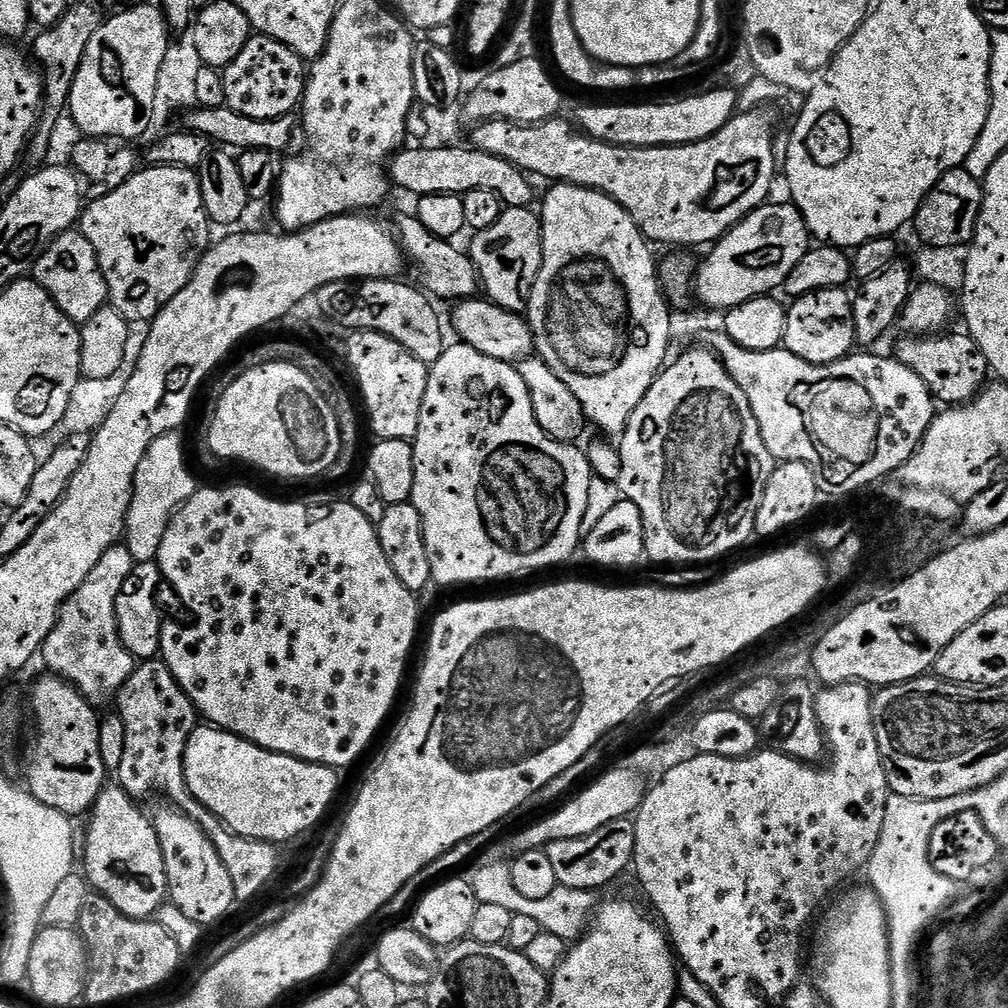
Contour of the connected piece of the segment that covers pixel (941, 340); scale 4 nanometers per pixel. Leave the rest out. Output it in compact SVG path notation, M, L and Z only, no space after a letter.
M940 334L935 338L904 338L908 340L902 341L897 346L894 356L895 359L901 360L906 366L910 366L910 370L914 370L918 374L918 378L922 378L922 382L926 382L926 386L932 392L933 397L941 405L963 406L980 395L989 379L987 376L990 376L990 369L978 342L974 342L972 336L967 334L961 334L961 336L948 335Z

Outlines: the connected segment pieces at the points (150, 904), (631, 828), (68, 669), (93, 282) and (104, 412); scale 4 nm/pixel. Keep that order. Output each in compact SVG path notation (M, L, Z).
M106 788L101 792L90 810L90 824L84 832L82 872L89 887L114 903L122 913L147 919L165 901L168 883L155 825L133 804L131 796L121 788Z
M631 819L615 820L594 830L594 834L554 842L548 845L546 851L554 866L557 885L574 890L593 891L606 887L611 880L618 879L624 871L632 868L635 841L635 823Z
M114 546L102 554L98 566L90 570L86 582L60 608L54 630L46 638L42 660L49 673L68 681L93 706L111 705L138 662L122 646L116 621L116 603L125 580L134 572L134 561L127 546Z
M69 230L60 235L38 258L34 269L37 284L48 291L50 298L70 318L73 324L83 326L98 310L109 303L108 287L102 278L94 246L78 230Z
M133 320L128 325L128 332L125 345L125 353L122 362L115 365L110 378L104 379L86 379L82 378L74 388L70 396L70 403L66 406L66 414L63 415L62 421L54 426L53 430L48 430L46 434L29 437L30 454L34 457L37 467L40 467L50 461L50 458L59 446L62 445L72 434L94 434L97 429L104 424L110 412L117 405L118 398L122 396L126 385L130 382L130 377L137 369L138 361L142 358L143 347L150 336L152 329L149 320Z

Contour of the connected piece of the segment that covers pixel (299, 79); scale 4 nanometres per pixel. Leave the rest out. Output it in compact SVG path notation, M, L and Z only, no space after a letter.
M253 34L242 54L238 54L223 73L227 107L238 110L238 114L246 114L246 118L273 120L293 115L301 107L306 83L305 61L274 38Z

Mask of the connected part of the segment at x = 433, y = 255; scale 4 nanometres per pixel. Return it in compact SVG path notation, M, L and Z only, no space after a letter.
M408 214L401 218L398 239L411 267L412 264L416 267L416 272L420 275L421 280L419 283L429 297L435 298L437 301L459 302L481 295L480 273L476 271L471 255L465 249L463 252L462 249L455 248L452 240L443 240L430 234L430 230L426 230L426 226L422 226L422 222L416 215Z

